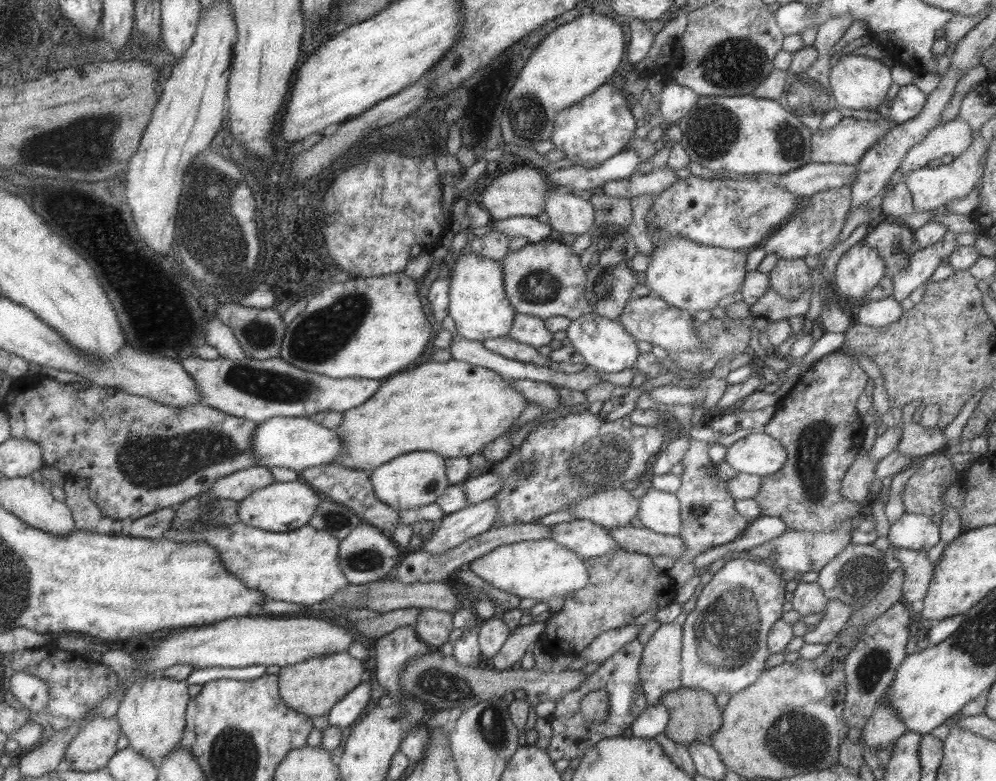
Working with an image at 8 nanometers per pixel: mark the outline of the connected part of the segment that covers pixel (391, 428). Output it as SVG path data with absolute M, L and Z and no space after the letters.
M453 359L448 362L428 361L414 370L392 376L362 406L343 412L341 423L335 428L343 445L333 462L352 470L371 472L392 458L414 451L428 450L448 458L469 457L506 433L527 402L527 398L511 387L510 379L492 370Z

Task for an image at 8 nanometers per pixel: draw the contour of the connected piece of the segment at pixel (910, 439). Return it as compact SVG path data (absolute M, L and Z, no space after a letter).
M906 418L903 424L903 433L895 451L904 456L925 458L934 453L946 451L951 442L948 442L942 430L936 427L924 427L914 422L913 418Z

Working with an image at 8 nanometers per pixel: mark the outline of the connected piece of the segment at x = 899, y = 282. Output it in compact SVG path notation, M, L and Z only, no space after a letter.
M948 230L938 242L921 249L920 253L912 256L909 265L899 270L899 273L891 278L893 284L891 297L902 302L920 285L927 284L942 258L952 254L952 251L956 250L959 245L955 239L956 235L953 231Z

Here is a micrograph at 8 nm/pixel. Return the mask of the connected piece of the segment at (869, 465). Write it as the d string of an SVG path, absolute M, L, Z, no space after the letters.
M862 450L841 480L843 497L866 505L871 498L869 488L874 482L876 465L870 452Z

